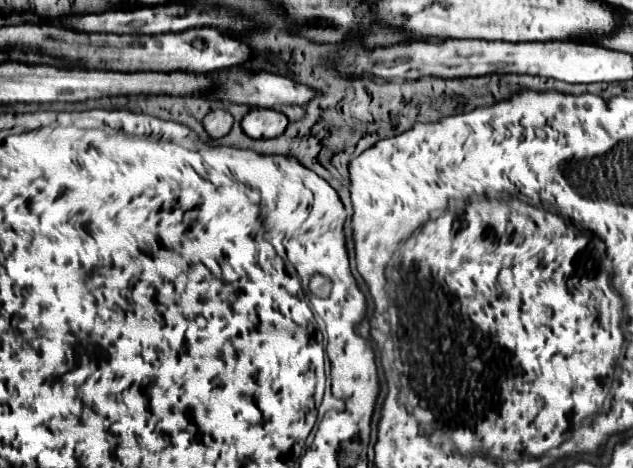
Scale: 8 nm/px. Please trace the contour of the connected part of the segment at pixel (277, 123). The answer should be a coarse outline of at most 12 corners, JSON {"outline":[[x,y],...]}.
{"outline":[[251,108],[241,128],[251,138],[275,138],[289,120],[279,110]]}

